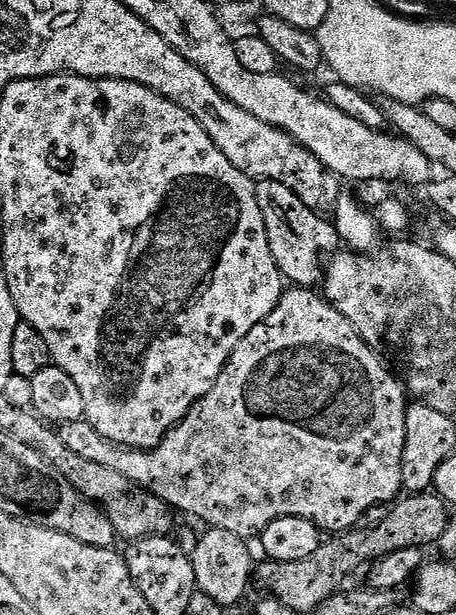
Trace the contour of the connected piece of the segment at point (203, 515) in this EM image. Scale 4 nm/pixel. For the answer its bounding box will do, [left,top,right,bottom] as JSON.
[59,286,410,538]

